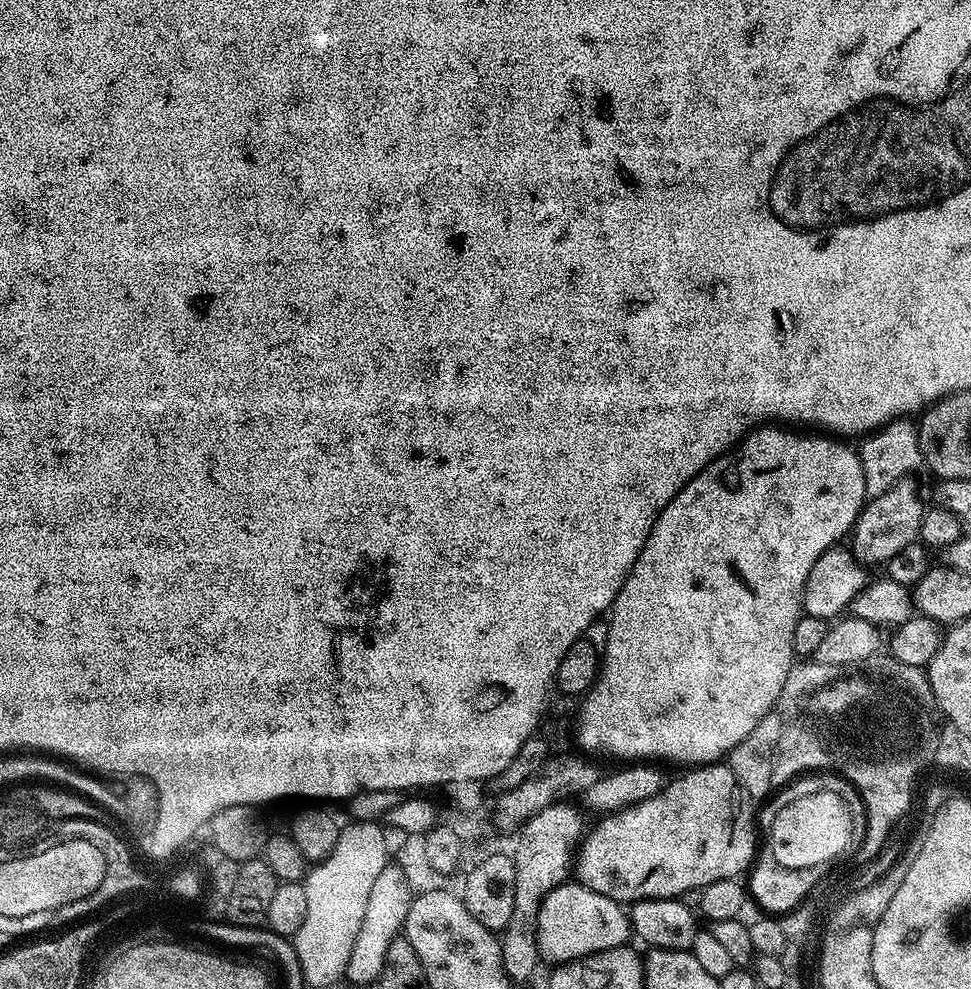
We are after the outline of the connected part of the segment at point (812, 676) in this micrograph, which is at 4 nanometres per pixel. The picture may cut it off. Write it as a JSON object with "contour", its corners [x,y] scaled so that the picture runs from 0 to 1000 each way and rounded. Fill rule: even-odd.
{"contour":[[[903,661],[880,671],[847,672],[839,669],[820,669],[817,670],[814,681],[809,681],[807,693],[809,693],[809,698],[816,698],[818,702],[834,702],[834,704],[830,704],[830,708],[834,710],[834,714],[832,714],[834,720],[840,722],[838,724],[840,726],[838,734],[844,740],[840,744],[847,744],[844,752],[849,754],[849,779],[868,785],[886,801],[886,805],[890,809],[890,824],[894,827],[894,834],[892,835],[892,847],[888,851],[886,858],[884,858],[884,866],[887,871],[901,871],[907,865],[905,861],[909,859],[910,852],[915,849],[915,844],[920,842],[923,837],[920,829],[925,829],[924,825],[934,826],[936,824],[937,819],[935,816],[939,813],[939,792],[942,791],[943,784],[956,771],[959,774],[963,769],[963,758],[966,756],[967,742],[970,737],[970,721],[964,714],[962,698],[956,689],[955,678],[945,672],[934,672],[932,669],[925,668],[918,661]]]}

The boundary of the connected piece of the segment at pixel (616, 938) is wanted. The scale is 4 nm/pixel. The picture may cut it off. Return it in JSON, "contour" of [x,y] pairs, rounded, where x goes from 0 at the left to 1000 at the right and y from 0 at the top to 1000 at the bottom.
{"contour":[[[582,892],[575,895],[556,913],[556,923],[552,929],[552,943],[557,972],[564,974],[565,971],[565,976],[576,977],[585,975],[589,971],[600,971],[604,967],[611,967],[613,963],[644,958],[648,953],[647,946],[649,947],[649,926],[633,910],[608,900],[602,894]]]}

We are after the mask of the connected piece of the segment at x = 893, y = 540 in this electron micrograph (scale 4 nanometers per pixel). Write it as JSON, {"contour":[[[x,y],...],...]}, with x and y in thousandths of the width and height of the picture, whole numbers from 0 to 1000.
{"contour":[[[939,483],[926,485],[917,495],[897,503],[886,517],[882,532],[875,539],[875,552],[891,571],[909,571],[925,556],[944,549],[947,540],[947,526],[952,523],[954,510],[947,507],[943,498],[943,489]]]}

